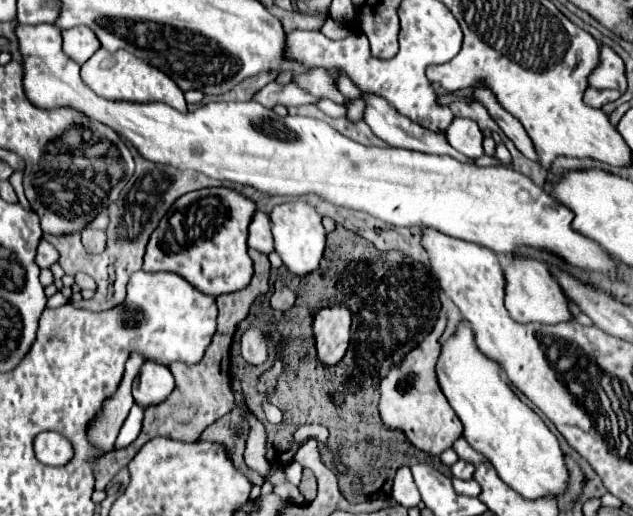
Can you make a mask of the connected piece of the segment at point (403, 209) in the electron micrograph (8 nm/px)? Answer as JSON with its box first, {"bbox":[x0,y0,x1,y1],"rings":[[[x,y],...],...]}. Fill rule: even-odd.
{"bbox":[16,25,616,277],"rings":[[[16,25],[16,37],[22,53],[22,85],[28,101],[40,109],[60,109],[70,107],[76,109],[94,121],[100,121],[114,129],[122,139],[130,141],[136,151],[148,159],[162,165],[172,165],[176,169],[190,169],[204,173],[212,179],[232,181],[250,185],[268,195],[306,195],[316,193],[326,201],[358,211],[366,211],[372,217],[378,217],[390,225],[412,227],[426,225],[438,229],[456,239],[464,239],[470,243],[478,243],[486,249],[492,249],[498,255],[514,257],[520,247],[534,247],[538,251],[548,251],[560,259],[564,259],[572,267],[582,267],[586,271],[604,273],[608,277],[616,277],[616,261],[612,255],[600,247],[596,241],[580,235],[572,229],[574,213],[568,211],[566,205],[552,199],[548,191],[532,183],[526,175],[508,169],[508,167],[476,167],[464,165],[452,157],[428,155],[408,149],[394,147],[364,147],[338,131],[334,131],[328,123],[310,119],[310,117],[280,117],[272,109],[248,101],[248,103],[224,103],[212,101],[198,107],[194,113],[180,113],[164,103],[128,103],[128,101],[110,101],[92,93],[80,79],[80,63],[72,61],[62,51],[62,31],[56,25]],[[258,127],[270,127],[272,137],[264,135]]]}

